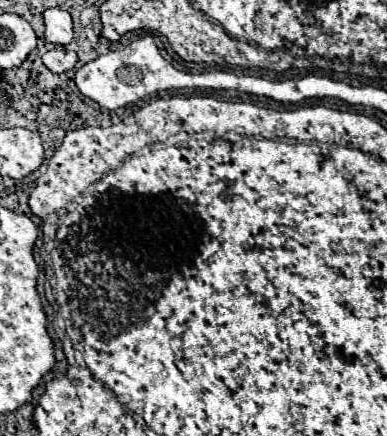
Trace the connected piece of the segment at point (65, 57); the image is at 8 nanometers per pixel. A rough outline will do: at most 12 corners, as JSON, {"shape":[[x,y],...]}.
{"shape":[[54,48],[46,52],[44,66],[64,74],[78,64],[72,50]]}

